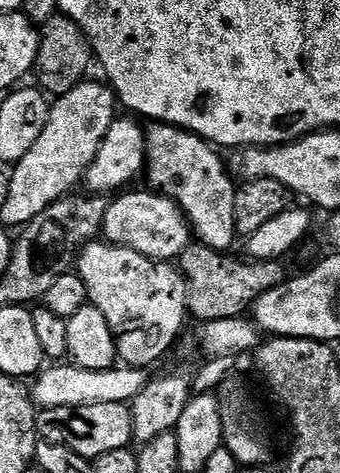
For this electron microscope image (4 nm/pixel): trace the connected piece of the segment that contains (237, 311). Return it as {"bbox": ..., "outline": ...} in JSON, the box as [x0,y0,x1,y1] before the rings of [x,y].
{"bbox":[180,243,288,323],"outline":[[[192,243],[181,253],[180,272],[188,282],[188,313],[191,318],[199,317],[199,322],[205,323],[243,316],[253,306],[254,300],[264,295],[264,291],[272,291],[272,287],[288,280],[288,272],[281,260],[256,261],[230,256],[234,255],[209,249],[201,243]]]}

